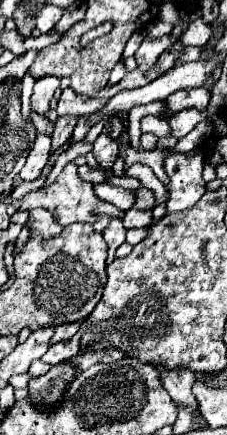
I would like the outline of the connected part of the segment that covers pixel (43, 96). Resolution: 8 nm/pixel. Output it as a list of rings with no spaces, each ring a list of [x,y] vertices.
[[[41,77],[41,81],[35,83],[33,95],[31,95],[31,107],[33,111],[47,115],[49,111],[49,101],[53,99],[55,89],[59,87],[59,77]]]

